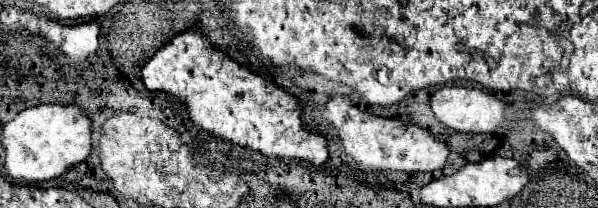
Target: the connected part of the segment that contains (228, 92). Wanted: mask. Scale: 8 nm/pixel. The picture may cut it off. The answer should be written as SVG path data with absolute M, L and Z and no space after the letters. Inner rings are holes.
M191 30L185 34L175 36L167 46L155 52L155 56L145 64L141 70L141 80L151 92L167 92L173 98L185 102L189 110L189 118L193 120L195 128L205 130L207 134L213 134L217 138L229 140L235 146L249 148L253 152L259 152L263 156L277 156L277 158L297 158L311 162L315 166L321 166L327 162L327 142L323 136L315 132L307 132L301 124L301 110L299 102L271 84L269 80L249 72L247 68L239 66L237 62L229 60L223 52L215 50L207 38L201 36L199 30Z

